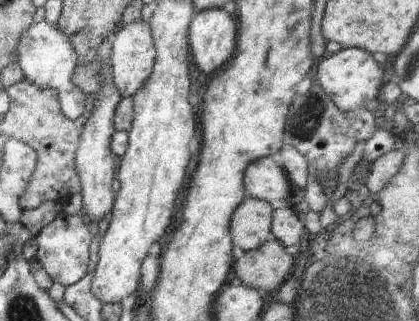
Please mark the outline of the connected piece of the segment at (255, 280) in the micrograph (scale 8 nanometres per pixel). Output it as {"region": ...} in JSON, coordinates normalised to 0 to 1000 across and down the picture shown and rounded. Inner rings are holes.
{"region":[[[654,745],[561,807],[556,835],[578,885],[644,916],[690,866],[699,819],[678,763]]]}

